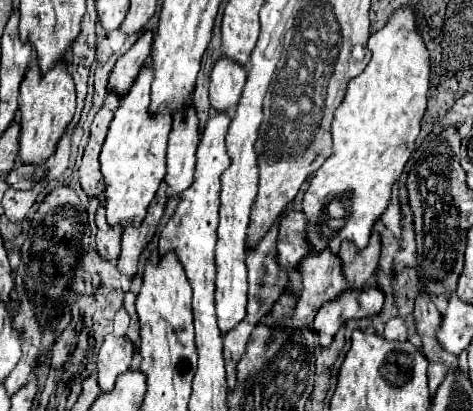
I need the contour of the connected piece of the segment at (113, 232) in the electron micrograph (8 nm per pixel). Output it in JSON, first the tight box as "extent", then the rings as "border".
{"extent":[95,205,123,261],"border":[[[101,205],[97,209],[95,215],[95,223],[97,223],[97,251],[101,257],[117,261],[119,257],[119,249],[121,249],[121,233],[123,227],[117,225],[117,229],[109,229],[109,223],[105,221],[105,205]]]}

